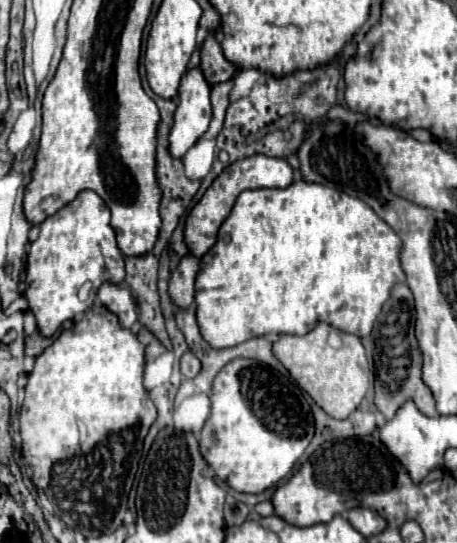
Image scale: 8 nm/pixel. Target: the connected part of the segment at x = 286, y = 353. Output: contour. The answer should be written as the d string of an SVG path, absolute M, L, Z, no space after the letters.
M319 323L307 335L281 335L273 343L273 355L283 363L291 377L313 397L331 417L347 419L363 401L367 389L374 389L375 375L367 365L363 343L357 335L343 333L329 323Z

